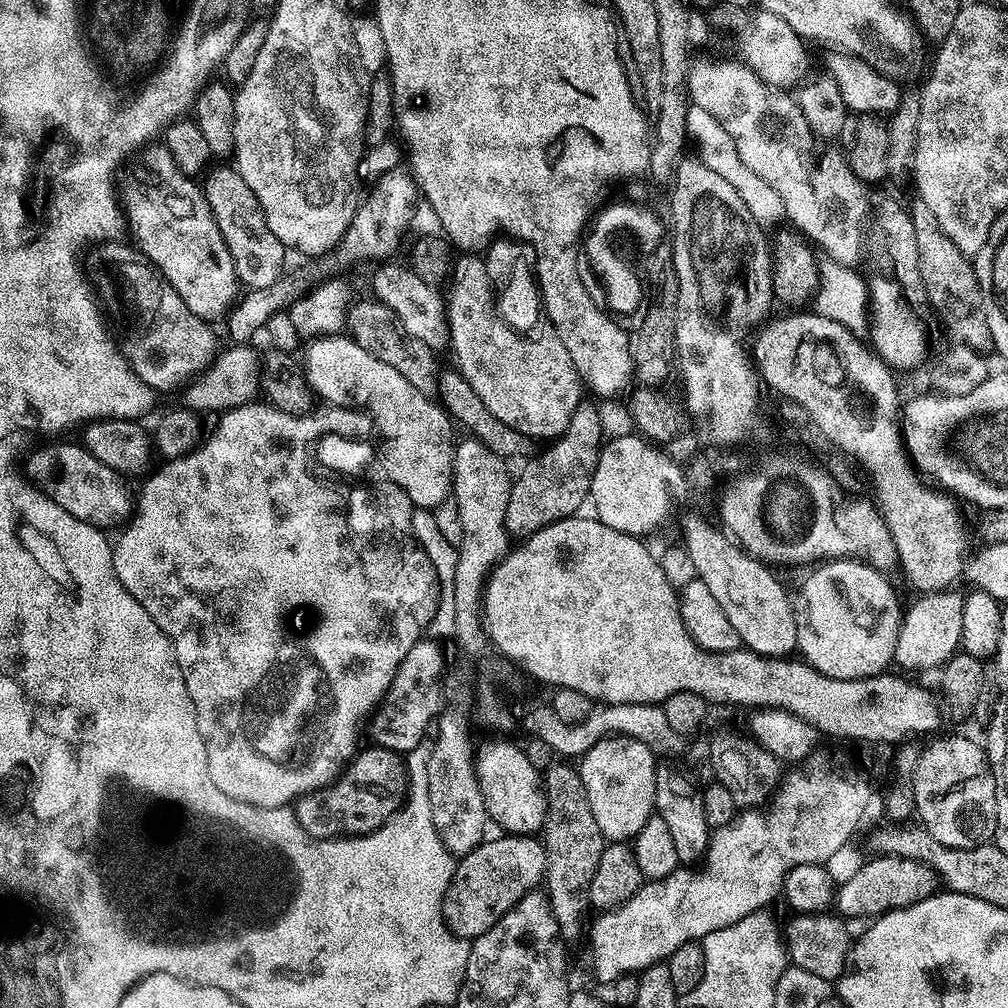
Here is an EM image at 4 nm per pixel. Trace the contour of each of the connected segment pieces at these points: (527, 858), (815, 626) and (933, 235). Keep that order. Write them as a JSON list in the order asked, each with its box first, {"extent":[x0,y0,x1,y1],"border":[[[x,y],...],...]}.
[{"extent":[444,834,547,942],"border":[[[500,834],[497,840],[485,839],[483,843],[459,857],[448,893],[444,899],[444,921],[455,936],[462,936],[471,942],[486,934],[512,907],[528,892],[537,891],[545,879],[547,870],[547,850],[543,839],[531,836]]]},{"extent":[794,558,902,680],"border":[[[855,558],[829,559],[812,569],[800,593],[794,596],[799,655],[822,674],[839,680],[857,680],[887,673],[888,663],[891,665],[895,661],[895,644],[902,617],[902,605],[888,581],[889,577]]]},{"extent":[907,198,993,354],"border":[[[919,198],[913,199],[913,204],[907,211],[914,224],[915,241],[918,242],[918,272],[924,287],[923,299],[932,303],[933,310],[940,315],[941,322],[953,336],[951,339],[955,343],[965,344],[985,354],[991,353],[993,351],[992,335],[990,325],[986,323],[986,310],[982,306],[982,290],[978,286],[973,261],[964,256],[954,246],[954,242],[950,242],[950,238],[946,238],[946,232],[942,230],[942,226],[938,226],[938,217],[934,215],[934,210],[930,206],[926,206],[926,202],[922,202]]]}]

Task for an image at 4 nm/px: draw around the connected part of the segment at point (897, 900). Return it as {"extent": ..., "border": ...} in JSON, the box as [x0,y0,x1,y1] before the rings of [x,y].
{"extent":[834,855,938,921],"border":[[[873,855],[868,859],[872,860],[866,861],[861,868],[854,869],[845,878],[844,885],[841,888],[839,885],[834,892],[835,911],[849,921],[864,919],[867,921],[869,918],[883,916],[886,912],[908,908],[914,902],[922,902],[936,895],[938,891],[936,873],[924,864],[897,856]]]}

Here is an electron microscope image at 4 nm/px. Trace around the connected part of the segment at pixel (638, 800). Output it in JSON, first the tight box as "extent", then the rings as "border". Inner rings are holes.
{"extent":[579,736,657,841],"border":[[[607,736],[579,757],[579,774],[605,841],[631,841],[654,815],[657,767],[657,753],[629,736]]]}

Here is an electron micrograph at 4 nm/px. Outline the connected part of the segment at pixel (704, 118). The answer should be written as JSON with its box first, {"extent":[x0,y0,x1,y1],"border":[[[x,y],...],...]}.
{"extent":[688,106,785,226],"border":[[[695,106],[689,107],[688,136],[696,138],[700,146],[698,149],[700,158],[704,159],[706,166],[710,166],[710,170],[714,170],[714,174],[726,178],[726,182],[730,182],[730,186],[738,190],[738,198],[746,202],[746,210],[754,214],[754,218],[761,226],[776,224],[779,220],[785,219],[782,198],[778,198],[778,194],[774,194],[774,190],[770,190],[770,186],[766,186],[766,182],[754,170],[750,170],[750,166],[746,166],[746,162],[742,162],[738,154],[736,139],[726,130],[726,126],[722,126],[722,122],[714,114],[710,114],[710,110],[702,110]]]}

